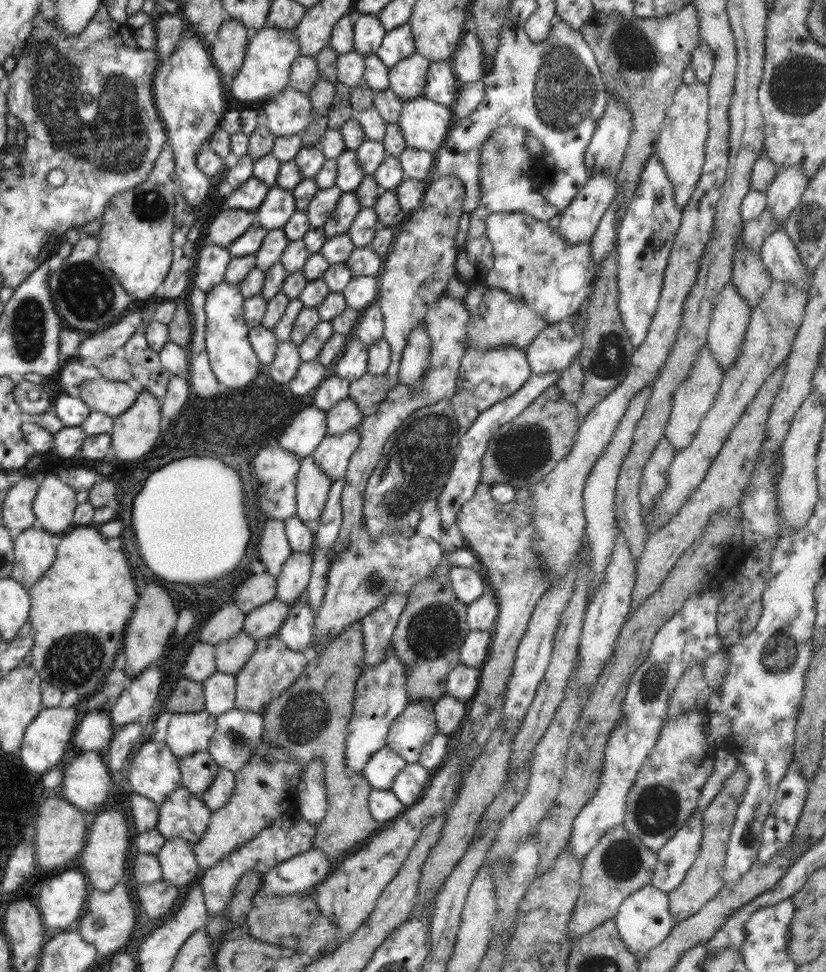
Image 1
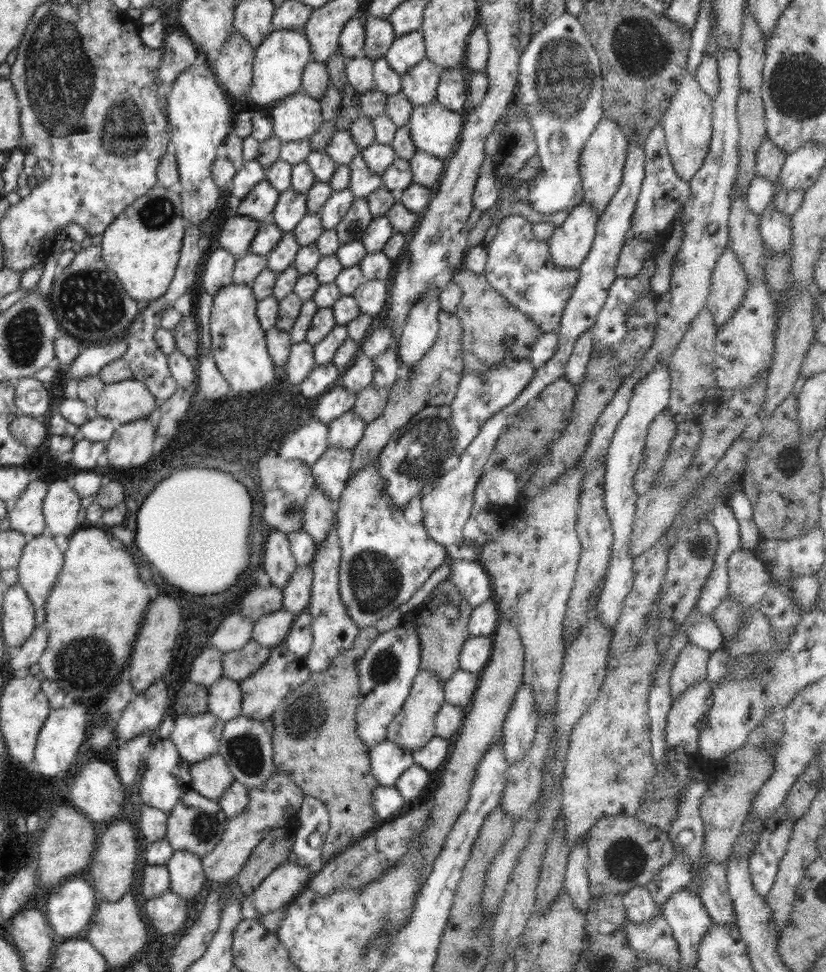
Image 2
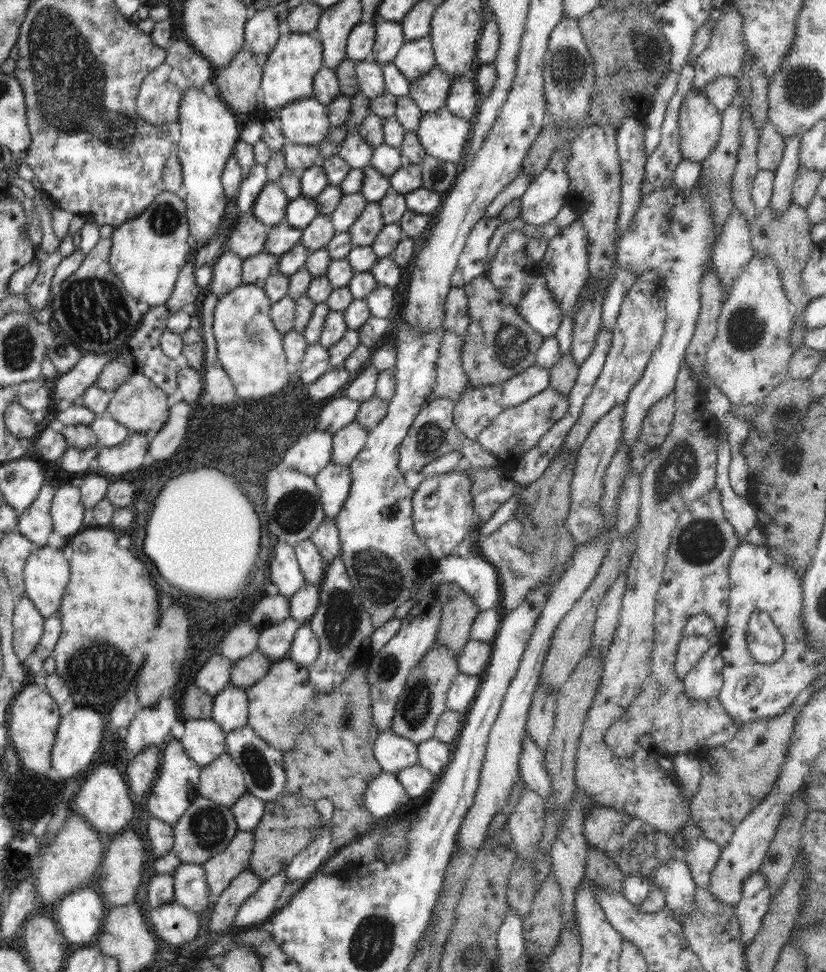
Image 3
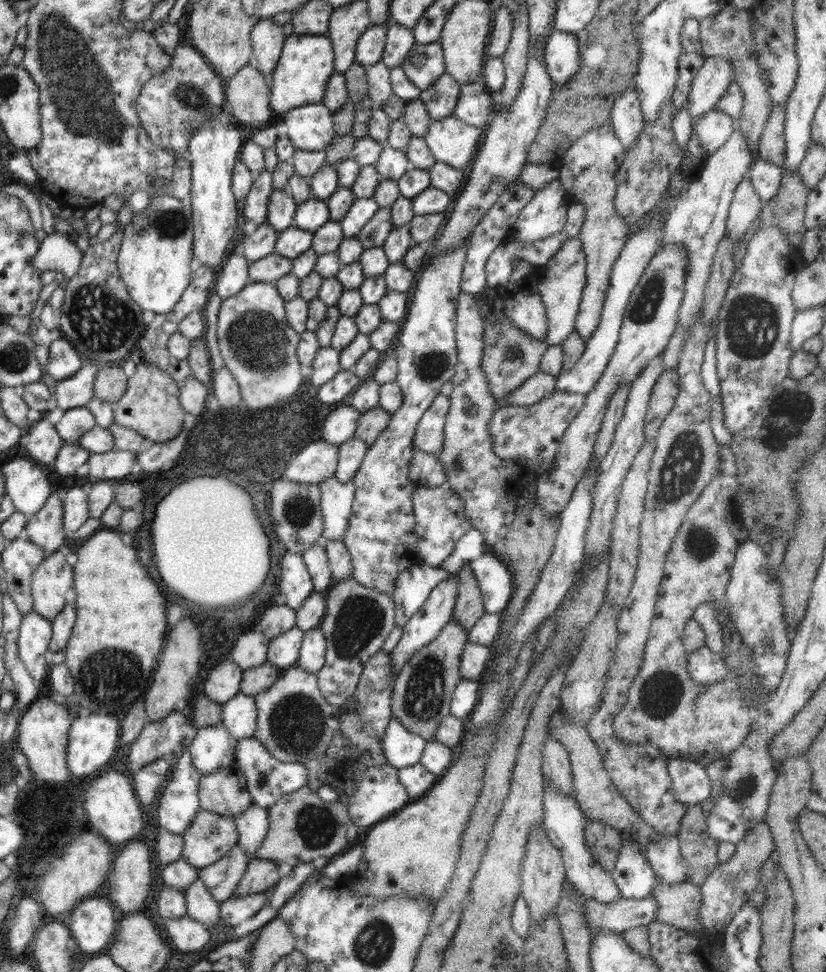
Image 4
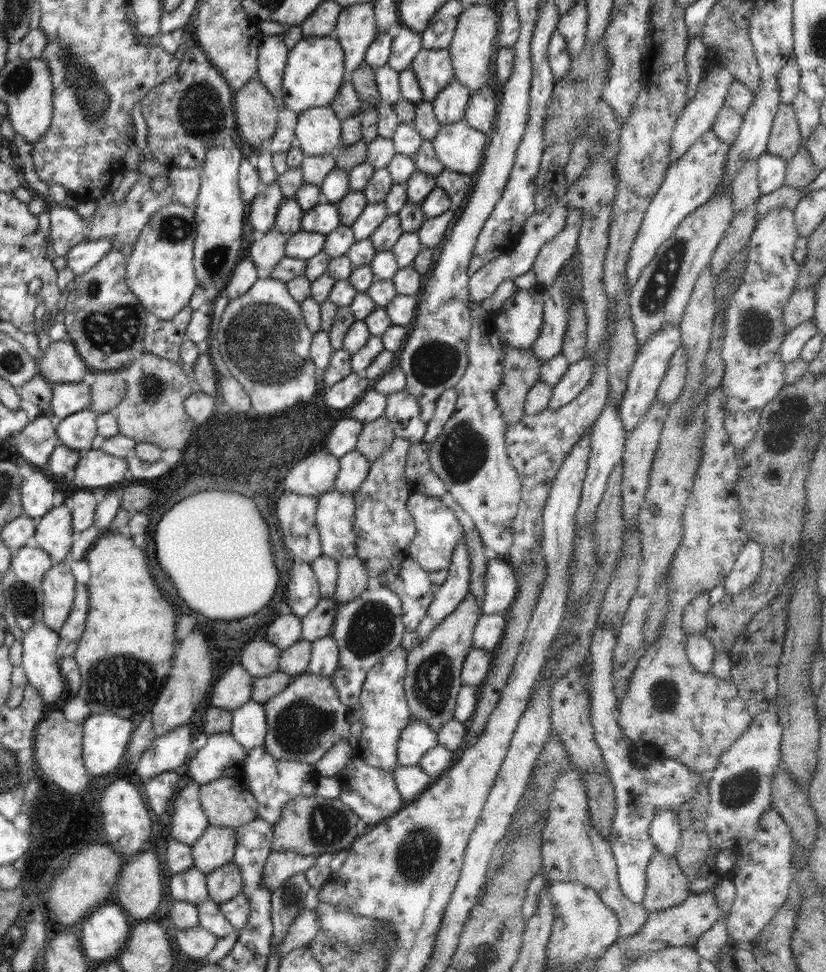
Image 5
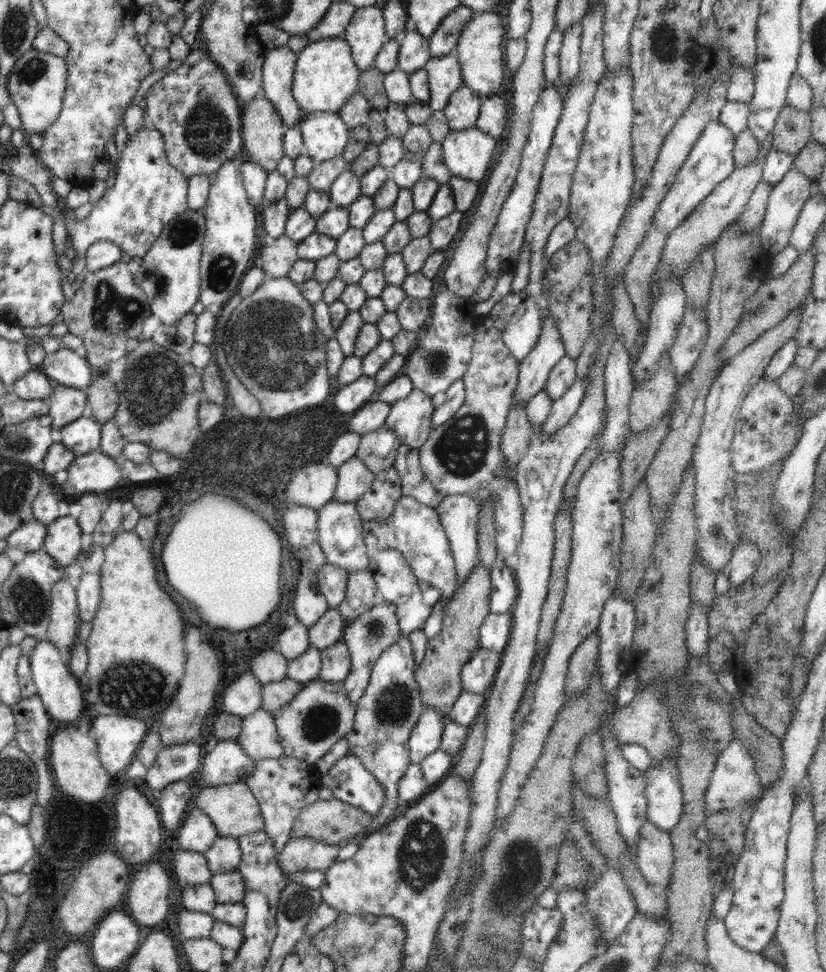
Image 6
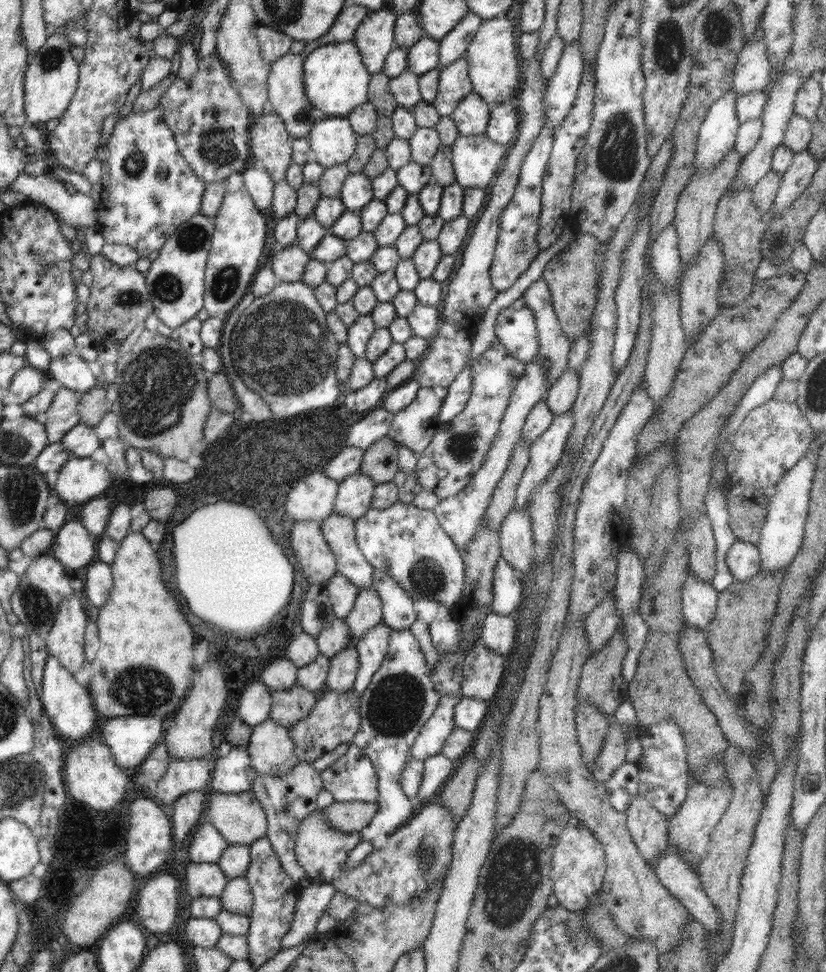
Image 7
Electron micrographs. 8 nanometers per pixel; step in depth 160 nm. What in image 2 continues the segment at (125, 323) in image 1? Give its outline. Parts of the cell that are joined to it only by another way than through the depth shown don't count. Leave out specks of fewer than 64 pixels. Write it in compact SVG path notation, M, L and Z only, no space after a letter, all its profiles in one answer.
M124 339L108 344L84 345L76 360L64 369L66 378L86 378L88 375L97 376L109 362L120 359L126 351L126 342Z

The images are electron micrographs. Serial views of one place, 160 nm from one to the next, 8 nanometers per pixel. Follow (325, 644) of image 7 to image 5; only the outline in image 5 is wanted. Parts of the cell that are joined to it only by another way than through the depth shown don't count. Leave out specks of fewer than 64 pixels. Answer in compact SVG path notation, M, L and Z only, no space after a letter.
M321 598L308 615L301 618L302 638L314 642L330 635L330 627L334 623L338 603L334 598Z

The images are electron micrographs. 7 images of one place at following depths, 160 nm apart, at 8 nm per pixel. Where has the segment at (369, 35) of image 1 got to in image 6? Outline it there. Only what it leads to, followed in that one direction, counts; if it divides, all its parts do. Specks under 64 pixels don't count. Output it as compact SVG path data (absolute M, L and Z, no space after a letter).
M405 31L400 38L397 68L409 74L420 70L432 57L428 47L429 38L416 31Z

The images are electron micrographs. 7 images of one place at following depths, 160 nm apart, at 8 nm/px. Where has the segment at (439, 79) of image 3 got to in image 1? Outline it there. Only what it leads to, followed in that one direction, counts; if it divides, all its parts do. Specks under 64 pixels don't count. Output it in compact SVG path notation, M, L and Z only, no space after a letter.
M418 53L399 60L398 64L389 68L389 89L403 101L422 97L430 63L430 60Z

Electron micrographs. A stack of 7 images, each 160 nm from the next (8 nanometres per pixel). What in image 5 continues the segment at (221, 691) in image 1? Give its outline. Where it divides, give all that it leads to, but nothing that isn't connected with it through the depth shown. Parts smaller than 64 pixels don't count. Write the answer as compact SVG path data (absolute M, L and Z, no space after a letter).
M255 701L246 702L242 708L232 712L231 735L247 752L252 748L263 748L268 734L265 706Z

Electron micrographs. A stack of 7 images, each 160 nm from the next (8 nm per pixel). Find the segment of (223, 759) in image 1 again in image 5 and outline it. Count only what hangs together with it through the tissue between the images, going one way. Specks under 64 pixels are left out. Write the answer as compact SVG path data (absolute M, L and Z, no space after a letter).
M252 748L247 752L243 762L241 778L258 802L258 816L274 826L279 821L282 808L289 800L294 797L316 794L315 788L320 774L314 769L314 765L300 763L296 760L277 760L263 748Z

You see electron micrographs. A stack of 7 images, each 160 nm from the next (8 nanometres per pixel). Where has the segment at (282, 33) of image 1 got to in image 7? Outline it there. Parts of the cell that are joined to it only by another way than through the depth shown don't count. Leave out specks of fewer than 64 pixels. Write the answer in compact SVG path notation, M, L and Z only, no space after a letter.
M353 41L319 45L303 59L303 83L306 96L315 109L329 116L344 117L359 104L367 102L371 72L364 66Z

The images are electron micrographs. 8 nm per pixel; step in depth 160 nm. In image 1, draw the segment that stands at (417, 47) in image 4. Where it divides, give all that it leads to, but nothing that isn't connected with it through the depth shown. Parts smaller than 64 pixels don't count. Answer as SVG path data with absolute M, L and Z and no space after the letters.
M408 24L387 30L381 45L375 52L388 68L414 53L416 52L413 34Z

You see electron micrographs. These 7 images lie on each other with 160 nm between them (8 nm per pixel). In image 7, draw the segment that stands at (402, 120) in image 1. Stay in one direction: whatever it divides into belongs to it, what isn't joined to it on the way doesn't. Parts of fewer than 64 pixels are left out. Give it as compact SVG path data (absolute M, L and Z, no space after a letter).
M485 134L458 135L451 146L455 182L463 188L488 189L508 147L490 140Z

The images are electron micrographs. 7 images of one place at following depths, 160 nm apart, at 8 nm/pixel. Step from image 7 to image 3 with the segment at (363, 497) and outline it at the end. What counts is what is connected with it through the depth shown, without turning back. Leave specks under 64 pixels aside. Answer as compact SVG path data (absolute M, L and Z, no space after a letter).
M355 420L344 425L333 434L332 462L346 465L362 450L367 439L367 430L362 428Z

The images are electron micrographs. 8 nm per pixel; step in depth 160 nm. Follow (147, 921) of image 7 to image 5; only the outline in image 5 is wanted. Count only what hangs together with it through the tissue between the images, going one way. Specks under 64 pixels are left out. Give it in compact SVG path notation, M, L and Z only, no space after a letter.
M140 852L124 858L115 884L118 904L134 921L134 918L148 918L158 910L164 896L160 863L154 854Z

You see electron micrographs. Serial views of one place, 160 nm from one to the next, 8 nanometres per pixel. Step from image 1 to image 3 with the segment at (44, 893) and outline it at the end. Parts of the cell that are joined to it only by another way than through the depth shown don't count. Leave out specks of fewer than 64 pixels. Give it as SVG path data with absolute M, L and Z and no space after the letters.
M92 885L65 894L58 904L57 925L68 940L76 946L93 945L98 937L103 916L108 905Z

